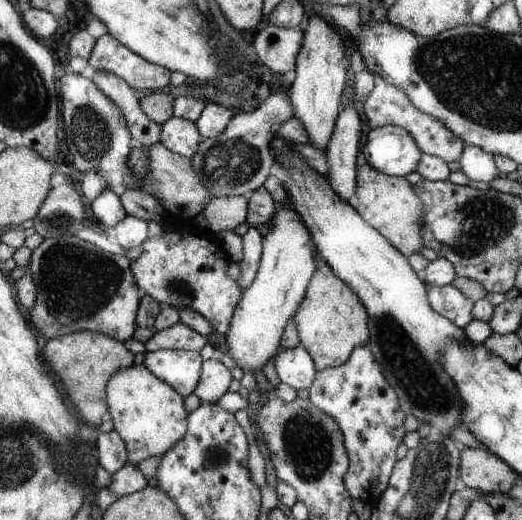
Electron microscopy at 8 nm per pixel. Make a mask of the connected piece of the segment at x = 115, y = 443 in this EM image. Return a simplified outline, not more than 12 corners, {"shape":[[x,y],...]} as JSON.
{"shape":[[115,430],[99,432],[99,464],[111,474],[127,463],[125,442]]}

